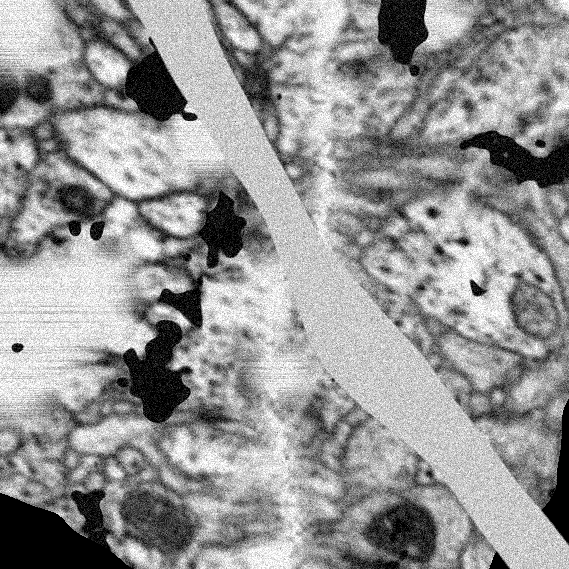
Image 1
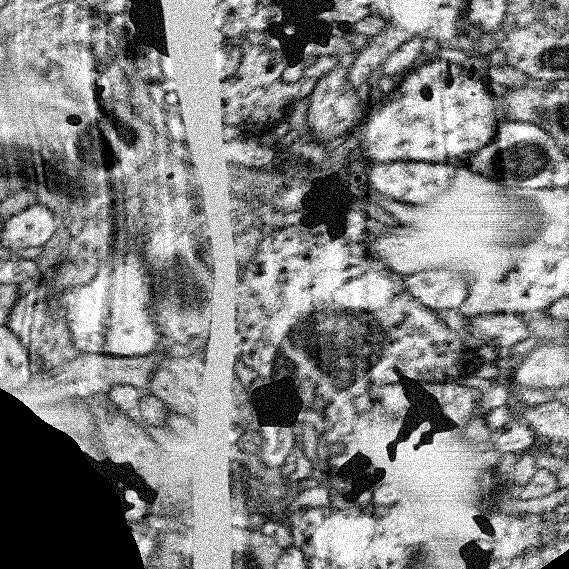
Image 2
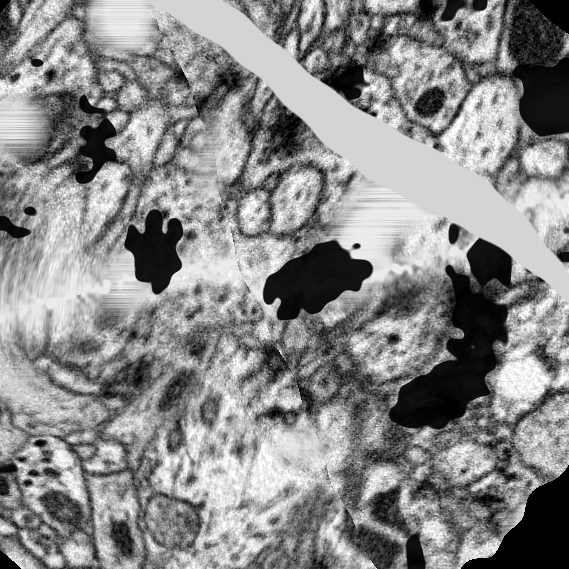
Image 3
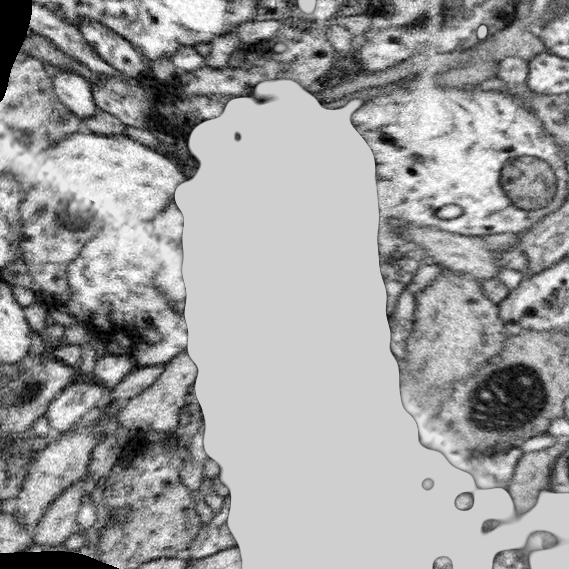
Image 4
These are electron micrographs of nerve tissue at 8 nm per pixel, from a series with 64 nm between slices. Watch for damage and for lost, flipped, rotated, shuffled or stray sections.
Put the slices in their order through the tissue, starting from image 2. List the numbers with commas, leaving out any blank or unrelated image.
2, 1, 4, 3

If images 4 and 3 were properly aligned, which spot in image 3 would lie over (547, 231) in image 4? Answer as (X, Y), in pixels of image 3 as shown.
(118, 500)

